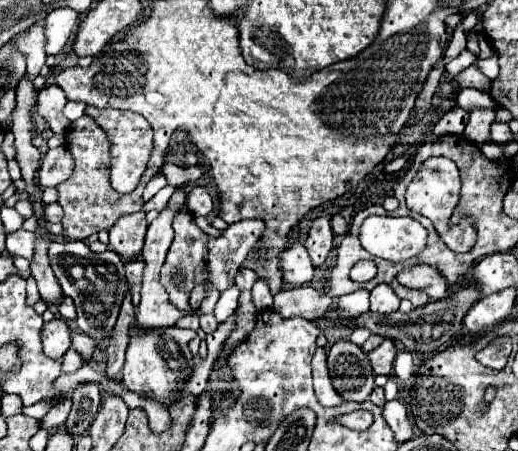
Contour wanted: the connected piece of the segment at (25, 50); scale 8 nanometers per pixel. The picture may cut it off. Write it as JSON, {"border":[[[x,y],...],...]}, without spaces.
{"border":[[[36,23],[32,29],[24,31],[16,39],[16,49],[26,57],[28,63],[28,79],[34,81],[46,61],[44,53],[44,27],[42,23]]]}

